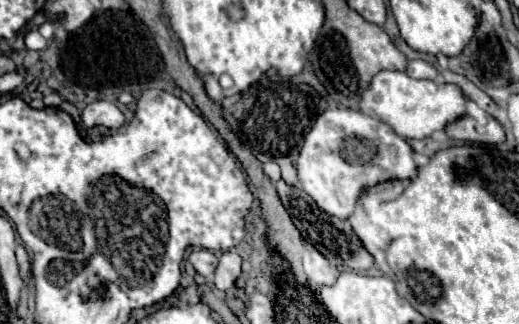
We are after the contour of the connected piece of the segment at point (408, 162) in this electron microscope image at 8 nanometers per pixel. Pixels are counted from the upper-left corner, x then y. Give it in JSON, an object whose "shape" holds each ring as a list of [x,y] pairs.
{"shape":[[[334,108],[318,116],[306,134],[298,156],[298,178],[302,190],[314,198],[320,210],[346,220],[352,216],[360,194],[388,180],[406,180],[418,174],[412,148],[404,138],[392,134],[384,122],[358,110]]]}

